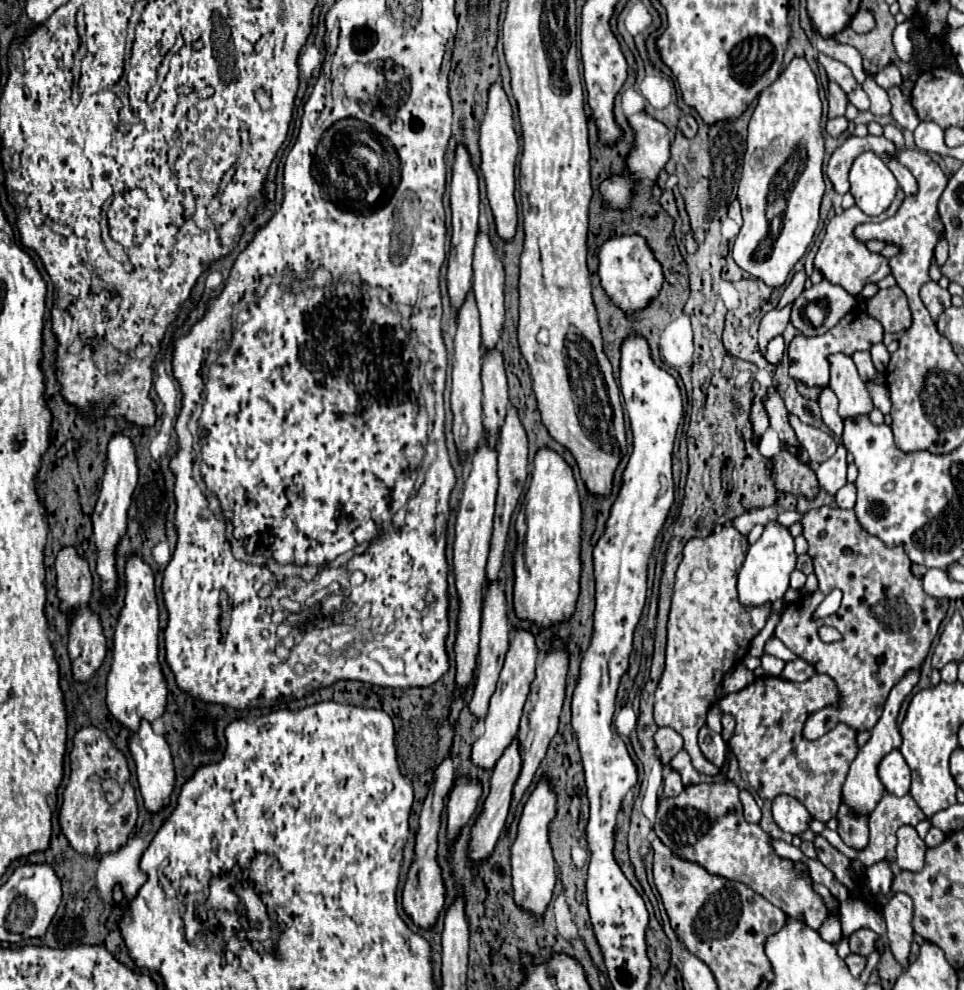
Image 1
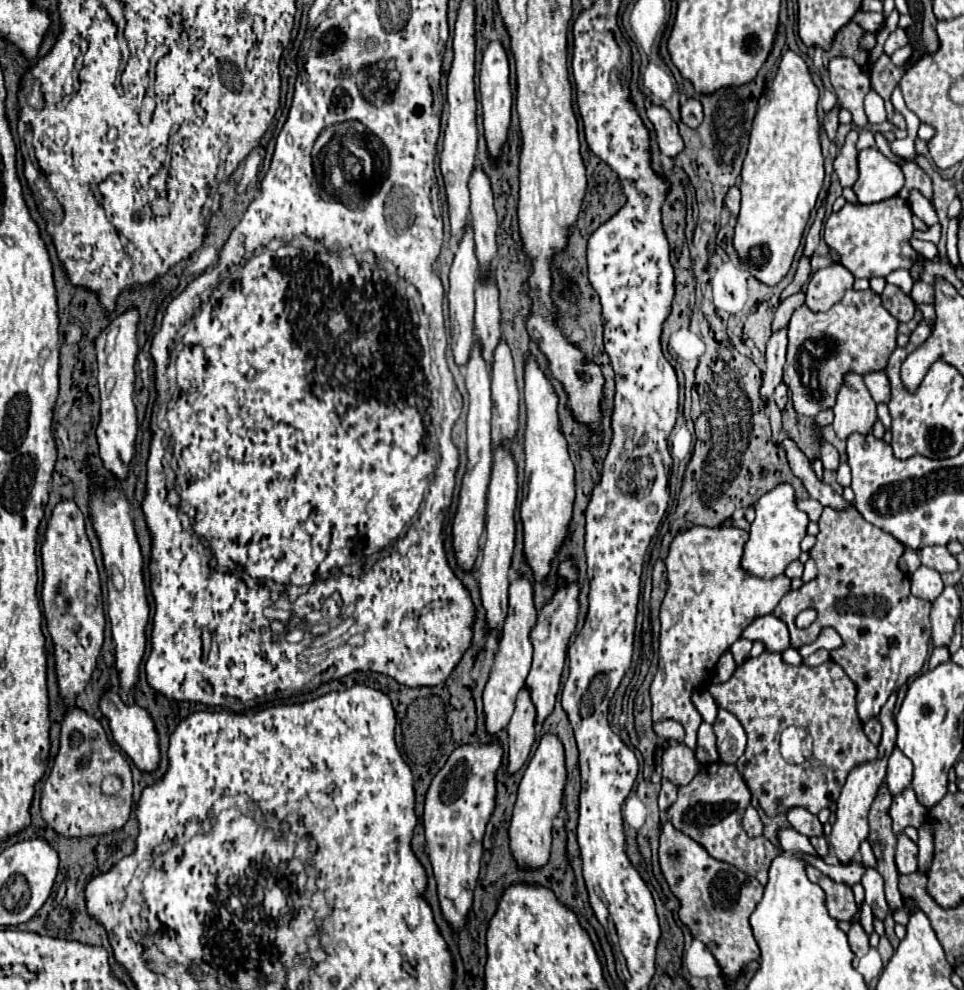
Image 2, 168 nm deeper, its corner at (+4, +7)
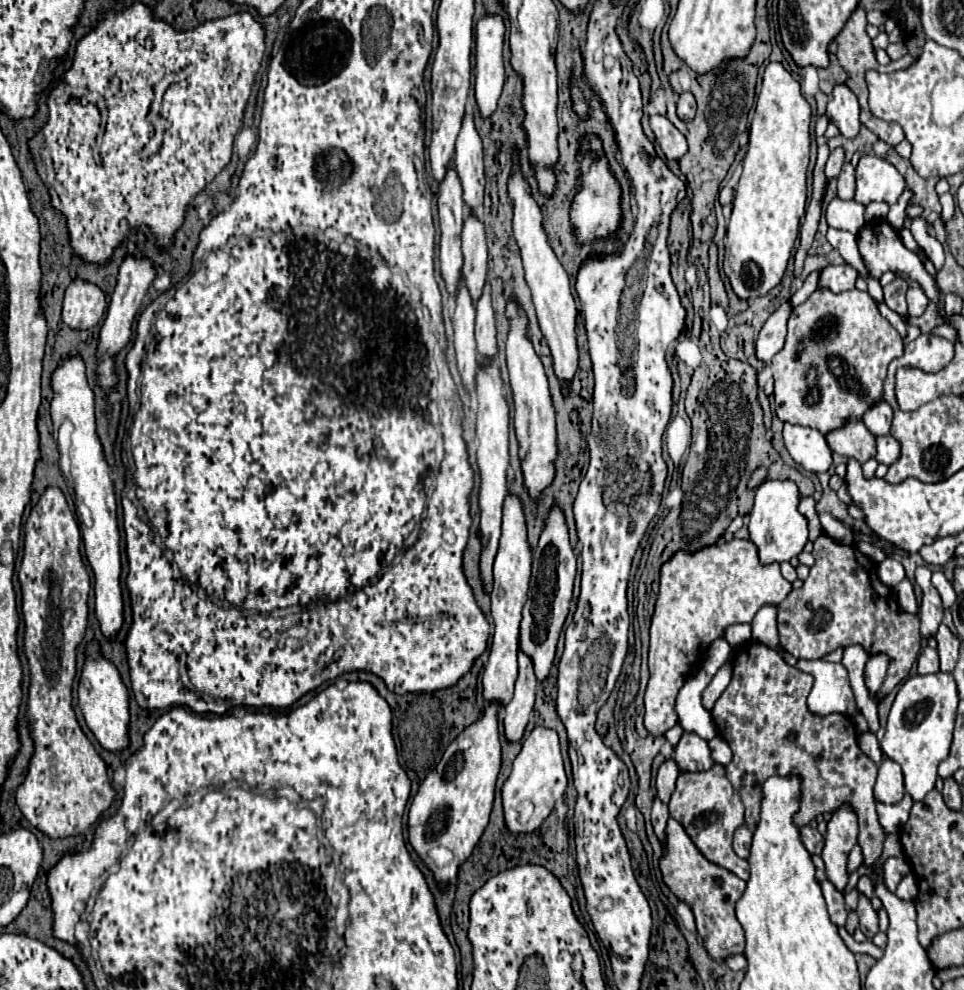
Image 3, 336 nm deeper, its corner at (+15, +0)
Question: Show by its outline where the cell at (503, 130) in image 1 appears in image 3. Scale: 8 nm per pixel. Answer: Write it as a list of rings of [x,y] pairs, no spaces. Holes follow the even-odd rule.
[[[485,14],[475,30],[475,100],[483,118],[497,110],[503,90],[503,40],[505,24],[501,16]]]

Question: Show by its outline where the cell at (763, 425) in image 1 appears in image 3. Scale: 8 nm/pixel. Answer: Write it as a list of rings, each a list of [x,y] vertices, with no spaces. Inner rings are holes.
[[[789,302],[779,306],[769,320],[763,324],[759,336],[757,336],[757,358],[763,364],[771,364],[771,358],[783,348],[785,334],[787,334],[787,318],[791,314]]]

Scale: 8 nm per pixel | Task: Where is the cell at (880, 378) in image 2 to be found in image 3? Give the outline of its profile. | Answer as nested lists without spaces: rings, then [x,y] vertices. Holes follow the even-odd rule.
[[[879,400],[877,404],[873,404],[865,414],[863,414],[863,422],[865,426],[875,434],[889,434],[889,426],[891,426],[891,418],[893,418],[893,410],[885,400]]]

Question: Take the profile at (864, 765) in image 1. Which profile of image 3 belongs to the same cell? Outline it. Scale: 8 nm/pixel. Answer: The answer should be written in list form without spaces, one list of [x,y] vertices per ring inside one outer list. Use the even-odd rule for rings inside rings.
[[[849,804],[839,806],[827,822],[825,846],[821,858],[825,862],[827,878],[843,892],[847,884],[847,854],[857,844],[857,814]]]

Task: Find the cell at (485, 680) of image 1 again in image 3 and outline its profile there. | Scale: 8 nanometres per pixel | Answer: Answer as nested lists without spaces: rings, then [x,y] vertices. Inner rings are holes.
[[[487,364],[485,370],[477,374],[477,466],[479,466],[479,508],[481,508],[481,558],[479,558],[479,578],[483,582],[485,594],[493,590],[493,558],[499,546],[501,536],[501,516],[503,516],[503,500],[507,496],[507,468],[509,468],[509,408],[503,400],[499,368],[495,364]]]

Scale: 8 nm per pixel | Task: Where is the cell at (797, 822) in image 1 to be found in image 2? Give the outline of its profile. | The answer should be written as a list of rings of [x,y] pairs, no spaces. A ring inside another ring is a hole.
[[[802,807],[790,809],[790,811],[788,811],[788,821],[790,821],[790,825],[792,825],[796,831],[800,831],[800,833],[804,833],[804,835],[808,835],[808,837],[824,835],[824,829],[822,829],[822,823],[818,821],[818,817],[812,815],[812,813],[808,813],[808,811],[804,811]]]

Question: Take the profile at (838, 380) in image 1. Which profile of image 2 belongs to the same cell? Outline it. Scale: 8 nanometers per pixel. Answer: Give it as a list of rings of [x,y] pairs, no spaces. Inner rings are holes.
[[[846,375],[844,387],[838,393],[838,401],[834,405],[834,431],[838,439],[846,441],[852,433],[868,435],[876,423],[876,403],[870,397],[860,375]]]

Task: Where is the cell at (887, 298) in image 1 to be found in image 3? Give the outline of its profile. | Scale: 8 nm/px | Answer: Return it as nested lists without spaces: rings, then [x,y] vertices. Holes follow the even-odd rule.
[[[895,278],[891,284],[883,286],[883,296],[885,304],[895,310],[901,316],[907,316],[907,304],[905,304],[905,292],[907,292],[907,282],[903,278]]]

